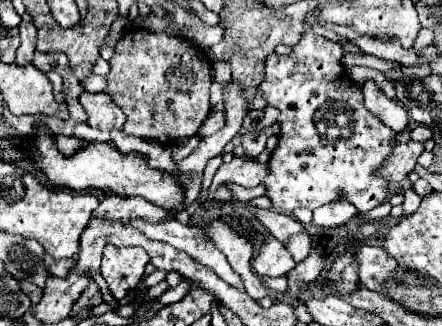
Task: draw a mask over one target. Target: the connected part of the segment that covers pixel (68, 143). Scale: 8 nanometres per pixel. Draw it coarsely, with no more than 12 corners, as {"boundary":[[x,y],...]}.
{"boundary":[[56,136],[56,146],[62,154],[70,156],[84,140],[74,136]]}

